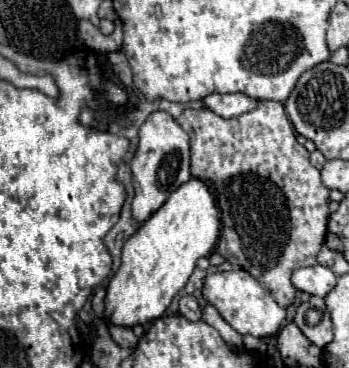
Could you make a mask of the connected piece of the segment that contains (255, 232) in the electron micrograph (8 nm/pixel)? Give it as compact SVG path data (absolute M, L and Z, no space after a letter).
M257 101L257 107L235 117L221 119L209 109L185 109L175 119L191 139L191 175L213 187L217 207L221 211L221 235L215 253L231 265L249 271L265 285L281 307L295 301L297 289L291 285L291 271L317 263L317 253L327 233L329 189L323 185L319 169L309 163L309 151L297 143L295 129L277 101Z

